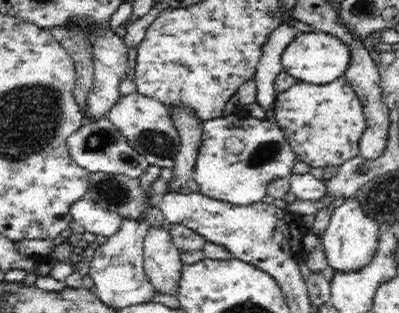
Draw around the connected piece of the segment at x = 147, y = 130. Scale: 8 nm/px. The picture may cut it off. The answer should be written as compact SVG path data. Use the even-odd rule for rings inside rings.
M137 91L126 96L121 95L120 100L107 112L106 117L115 128L121 130L128 144L136 149L136 152L144 155L150 165L172 169L181 136L173 123L170 110L161 101Z

